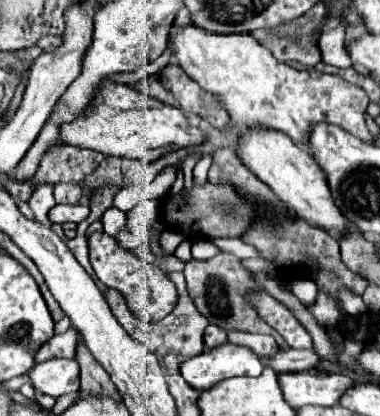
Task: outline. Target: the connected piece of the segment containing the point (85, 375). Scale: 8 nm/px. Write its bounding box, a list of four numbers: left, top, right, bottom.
[76,334,120,400]

